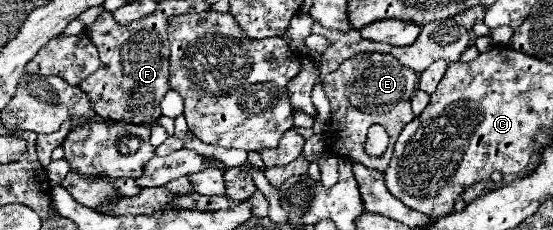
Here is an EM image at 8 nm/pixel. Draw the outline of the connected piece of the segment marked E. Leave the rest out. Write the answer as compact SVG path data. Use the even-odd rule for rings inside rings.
M379 52L355 54L349 60L345 60L335 72L325 76L325 92L331 102L331 122L323 134L327 142L327 150L337 156L347 156L355 162L361 162L367 168L385 172L397 136L401 134L403 126L413 120L409 98L415 92L417 80L419 74L403 66L391 54L379 54ZM371 124L381 124L389 134L387 152L377 158L365 152L367 130Z

